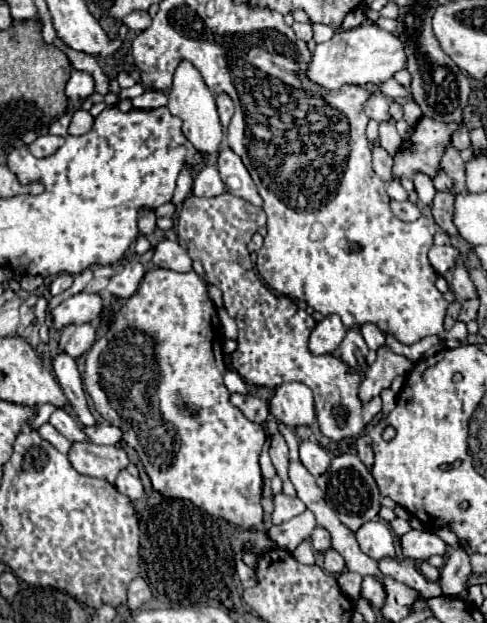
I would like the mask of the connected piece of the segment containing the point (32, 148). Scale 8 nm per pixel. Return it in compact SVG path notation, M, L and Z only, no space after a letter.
M51 134L39 136L33 144L29 144L29 152L35 158L49 158L51 154L55 154L61 148L63 142L65 142L65 138L61 138L61 136L51 136Z

